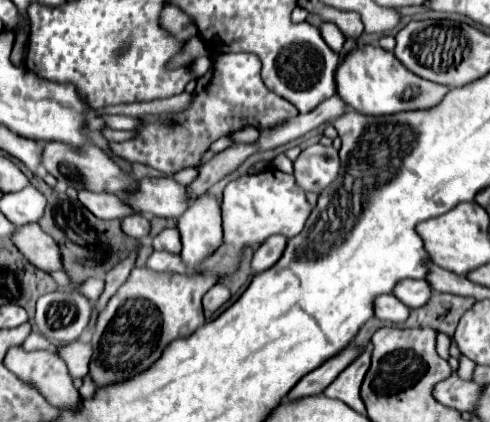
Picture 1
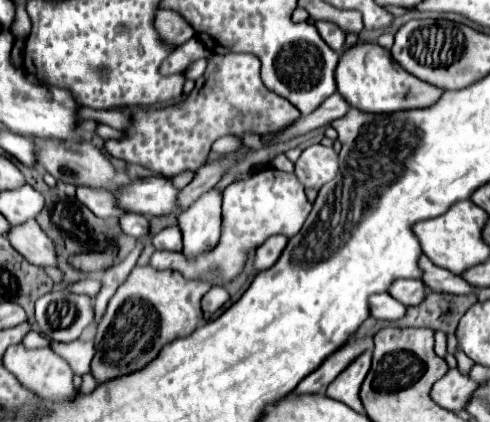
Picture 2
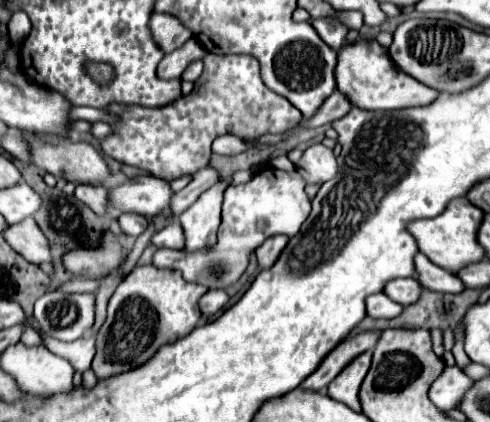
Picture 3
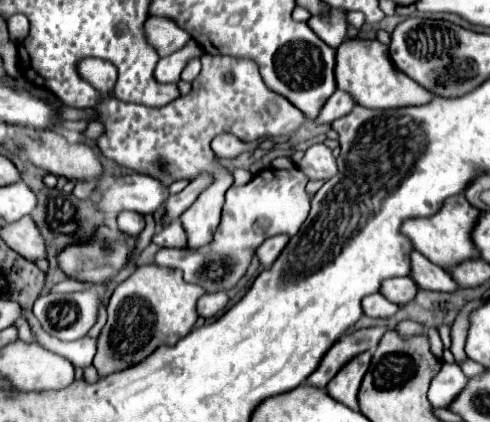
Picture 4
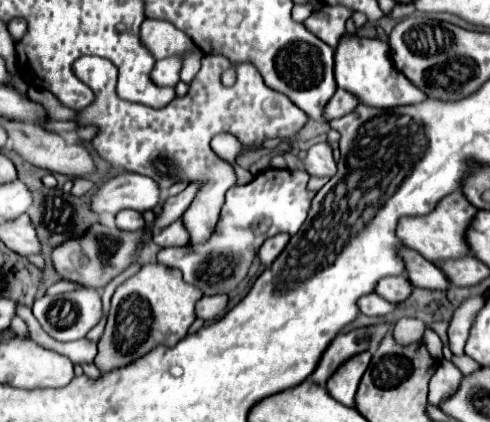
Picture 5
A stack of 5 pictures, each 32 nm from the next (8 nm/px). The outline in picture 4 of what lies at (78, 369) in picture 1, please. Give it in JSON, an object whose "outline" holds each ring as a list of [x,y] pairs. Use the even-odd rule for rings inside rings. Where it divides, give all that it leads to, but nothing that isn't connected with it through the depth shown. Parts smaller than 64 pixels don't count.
{"outline":[[[22,310],[24,318],[30,322],[34,334],[36,334],[36,340],[40,342],[40,346],[68,358],[76,368],[88,368],[92,364],[92,358],[96,354],[96,340],[90,338],[90,336],[84,336],[76,342],[62,342],[62,340],[56,340],[52,336],[48,336],[46,332],[42,332],[40,324],[36,322],[36,318],[32,316],[32,312],[28,310]]]}

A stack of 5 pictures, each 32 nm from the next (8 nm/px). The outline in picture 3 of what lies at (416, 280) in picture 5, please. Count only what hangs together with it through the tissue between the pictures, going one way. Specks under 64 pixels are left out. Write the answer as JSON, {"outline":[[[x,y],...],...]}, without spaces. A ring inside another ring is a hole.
{"outline":[[[424,254],[416,256],[416,272],[418,272],[420,284],[428,290],[450,292],[450,294],[460,294],[466,290],[464,282],[456,274],[432,264]]]}

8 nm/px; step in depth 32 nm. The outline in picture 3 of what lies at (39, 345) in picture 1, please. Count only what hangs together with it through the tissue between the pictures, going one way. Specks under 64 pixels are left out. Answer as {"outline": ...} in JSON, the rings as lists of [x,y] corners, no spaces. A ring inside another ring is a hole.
{"outline":[[[24,320],[24,324],[26,324],[26,330],[24,330],[24,334],[22,334],[22,342],[26,344],[26,346],[42,346],[44,342],[42,342],[42,338],[40,338],[40,334]]]}

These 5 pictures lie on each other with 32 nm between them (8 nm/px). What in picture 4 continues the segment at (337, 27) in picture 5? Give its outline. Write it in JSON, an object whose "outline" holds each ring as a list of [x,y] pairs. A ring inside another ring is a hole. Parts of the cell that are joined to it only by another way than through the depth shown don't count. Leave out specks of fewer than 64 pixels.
{"outline":[[[330,10],[322,16],[312,16],[308,26],[330,46],[338,48],[346,40],[346,12],[344,10]]]}

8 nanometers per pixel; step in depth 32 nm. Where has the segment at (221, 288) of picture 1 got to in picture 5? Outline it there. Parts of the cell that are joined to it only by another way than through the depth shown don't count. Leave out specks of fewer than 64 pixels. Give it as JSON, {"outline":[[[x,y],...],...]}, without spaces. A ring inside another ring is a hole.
{"outline":[[[220,294],[220,296],[202,296],[196,304],[196,316],[202,320],[214,320],[228,304],[228,296]]]}

